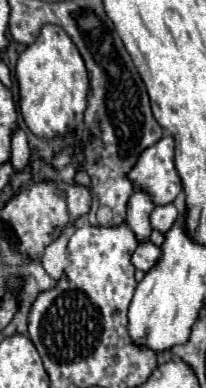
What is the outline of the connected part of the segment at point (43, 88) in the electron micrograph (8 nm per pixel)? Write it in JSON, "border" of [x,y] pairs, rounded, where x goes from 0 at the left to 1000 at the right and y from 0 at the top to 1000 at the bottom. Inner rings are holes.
{"border":[[[204,67],[184,103],[146,113],[78,160],[78,206],[97,242],[97,294],[165,351],[311,351],[340,335],[398,325],[427,242],[427,186],[379,124],[291,67]]]}

